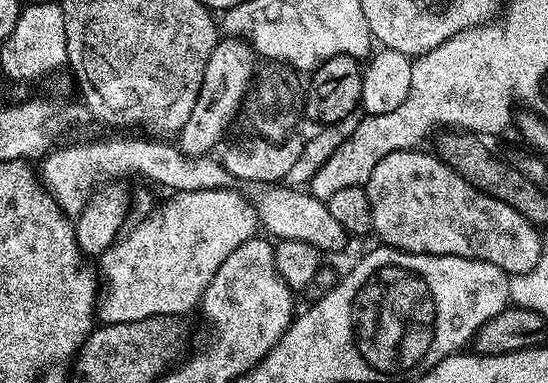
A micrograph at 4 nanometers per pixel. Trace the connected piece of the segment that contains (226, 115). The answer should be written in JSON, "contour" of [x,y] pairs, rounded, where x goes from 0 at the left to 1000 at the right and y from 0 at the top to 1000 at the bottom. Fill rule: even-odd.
{"contour":[[[414,94],[392,117],[389,146],[381,146],[381,167],[374,167],[367,240],[359,240],[359,272],[352,272],[352,292],[345,313],[338,313],[338,334],[323,352],[323,379],[334,399],[349,413],[369,413],[391,394],[385,389],[405,366],[414,326],[438,295],[440,269],[454,243],[465,162],[469,144],[456,107]]]}

